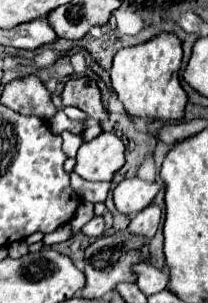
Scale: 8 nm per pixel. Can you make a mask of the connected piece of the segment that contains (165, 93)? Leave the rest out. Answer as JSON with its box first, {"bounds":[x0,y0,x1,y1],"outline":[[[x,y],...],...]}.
{"bounds":[109,32,187,120],"outline":[[[161,32],[151,40],[137,44],[133,48],[123,48],[115,54],[113,66],[109,70],[113,90],[123,102],[125,110],[133,116],[159,118],[159,120],[181,120],[187,104],[187,92],[181,86],[181,62],[183,48],[181,40],[173,32]]]}

